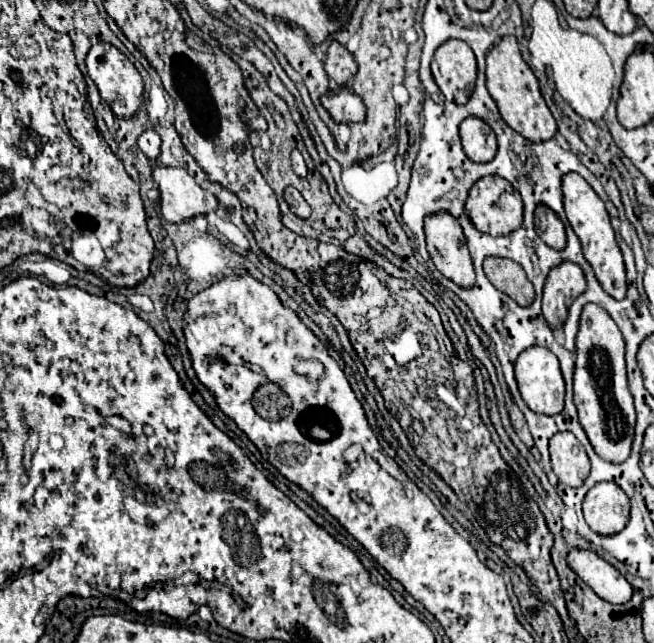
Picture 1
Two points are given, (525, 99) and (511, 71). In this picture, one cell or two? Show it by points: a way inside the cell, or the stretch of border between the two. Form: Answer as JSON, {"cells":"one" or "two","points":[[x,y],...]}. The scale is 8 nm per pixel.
{"cells":"one","points":[[512,88]]}

